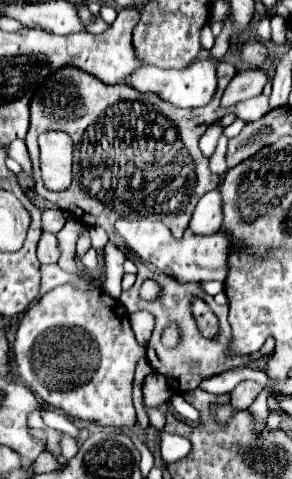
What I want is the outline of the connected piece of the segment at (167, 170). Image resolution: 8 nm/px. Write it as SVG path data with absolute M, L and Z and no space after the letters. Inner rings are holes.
M225 61L220 62L216 67L217 72L217 93L213 95L213 101L209 101L209 105L205 107L197 107L197 109L181 109L175 105L169 105L165 101L161 101L159 97L155 97L153 93L139 93L133 87L121 83L121 85L103 85L101 81L97 81L95 77L89 77L89 73L81 71L81 69L61 69L57 71L49 81L43 83L41 93L37 91L33 95L31 101L31 127L27 133L27 149L33 161L33 177L37 183L37 193L51 201L53 207L67 211L69 215L73 215L75 219L87 223L87 225L99 225L105 231L113 231L113 223L121 217L149 217L149 219L157 219L157 221L165 221L165 225L171 229L173 237L181 237L187 229L187 223L191 219L193 207L197 205L197 201L207 193L219 187L219 177L215 173L211 173L207 159L203 157L203 153L199 151L199 137L207 131L207 127L227 115L227 109L219 107L221 95L227 87L227 83L231 81L231 77L237 73L235 67L231 63ZM49 129L63 129L69 133L69 137L73 139L75 145L75 177L73 183L69 185L69 189L65 191L49 191L43 185L41 179L41 167L39 167L39 143L37 137L43 131ZM87 171L95 171L95 179L99 181L101 175L107 175L107 189L105 183L99 189L99 193L107 195L99 195L95 191L91 191L89 187L81 185L81 177Z

